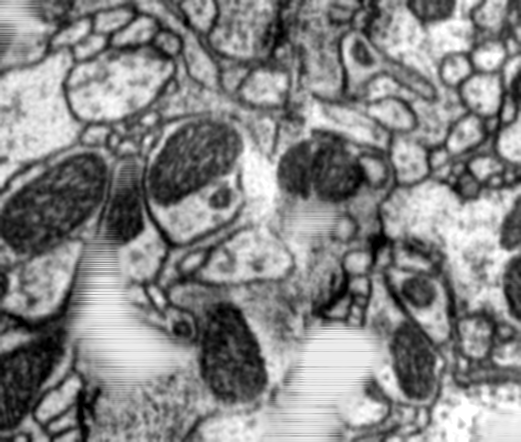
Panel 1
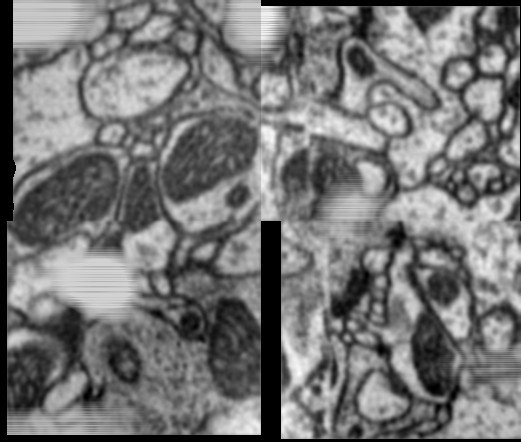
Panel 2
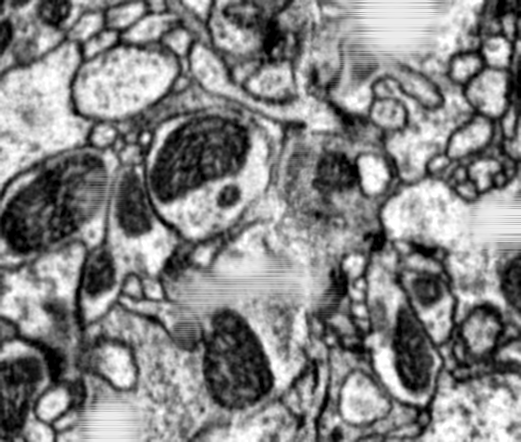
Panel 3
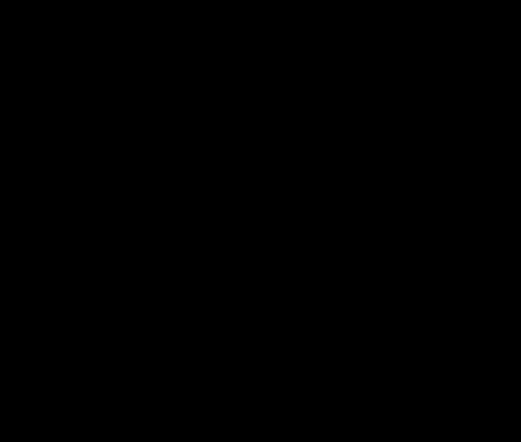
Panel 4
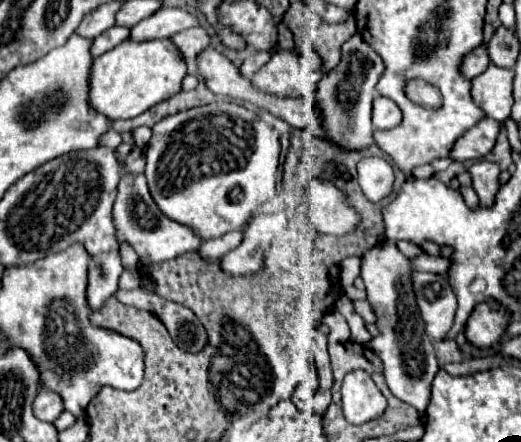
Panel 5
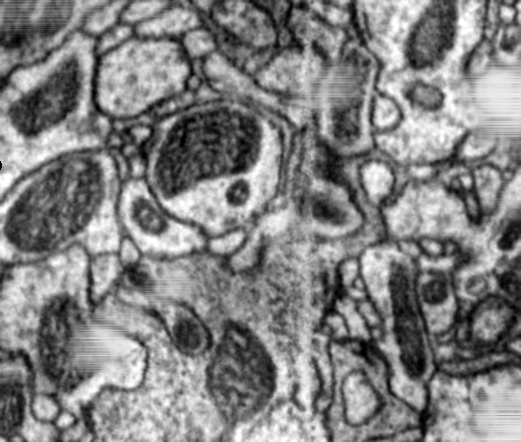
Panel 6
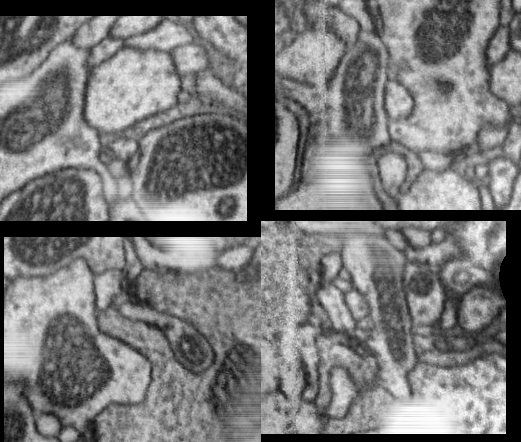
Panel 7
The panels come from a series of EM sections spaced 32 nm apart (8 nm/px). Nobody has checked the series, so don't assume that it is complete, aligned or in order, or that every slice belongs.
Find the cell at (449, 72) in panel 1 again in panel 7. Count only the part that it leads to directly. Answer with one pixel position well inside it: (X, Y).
(499, 46)

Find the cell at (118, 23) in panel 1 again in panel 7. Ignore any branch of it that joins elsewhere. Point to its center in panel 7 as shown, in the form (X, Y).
(133, 23)

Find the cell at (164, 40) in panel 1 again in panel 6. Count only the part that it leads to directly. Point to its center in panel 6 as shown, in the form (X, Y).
(197, 42)

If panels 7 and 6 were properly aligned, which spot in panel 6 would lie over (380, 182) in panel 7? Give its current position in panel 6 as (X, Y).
(366, 194)

